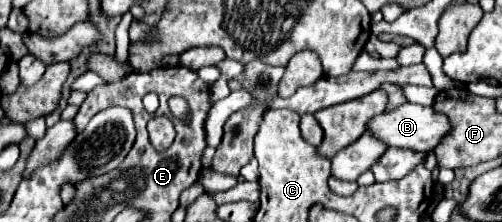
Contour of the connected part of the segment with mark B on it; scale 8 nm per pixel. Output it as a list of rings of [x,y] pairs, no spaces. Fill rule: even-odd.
[[[401,104],[393,110],[385,110],[383,114],[377,114],[375,118],[371,118],[371,122],[367,124],[367,130],[371,134],[375,134],[375,138],[383,140],[385,146],[393,146],[393,148],[407,148],[407,150],[415,150],[415,152],[427,152],[431,148],[437,146],[437,142],[449,134],[451,126],[447,116],[435,112],[433,108],[425,108],[419,104]]]

